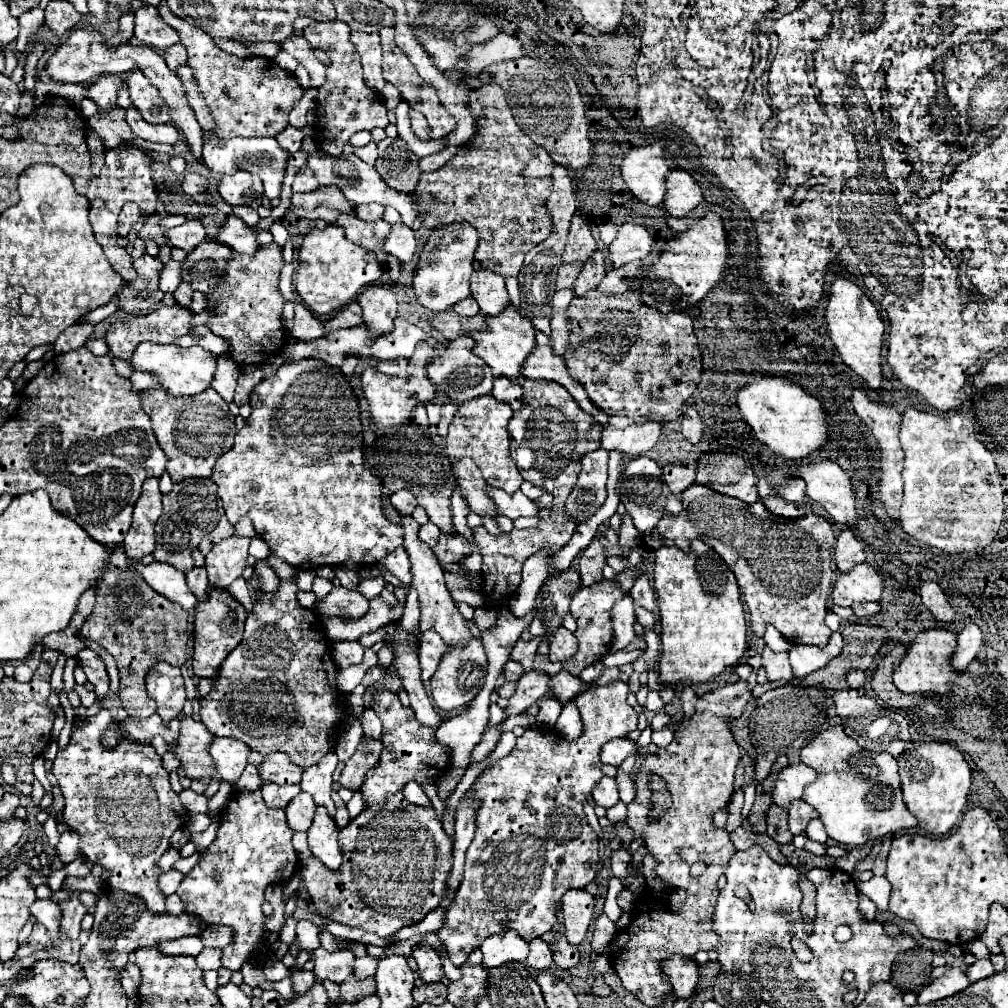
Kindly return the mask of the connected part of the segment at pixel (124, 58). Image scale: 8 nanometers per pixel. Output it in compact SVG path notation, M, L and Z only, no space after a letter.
M84 23L84 25L78 25L76 31L72 31L70 37L48 59L46 69L48 69L52 79L66 81L66 83L92 83L100 75L106 75L106 73L126 73L126 71L132 71L132 69L144 71L144 75L150 79L150 83L160 89L160 95L168 103L168 107L172 107L172 125L182 131L182 137L190 145L194 157L196 159L202 157L202 129L200 129L200 125L198 125L198 121L194 117L192 107L188 105L184 87L182 87L178 75L168 69L168 65L164 63L162 55L156 53L152 47L130 45L130 43L124 43L124 45L118 45L118 47L110 47L108 39L104 37L102 31L98 31L92 25Z

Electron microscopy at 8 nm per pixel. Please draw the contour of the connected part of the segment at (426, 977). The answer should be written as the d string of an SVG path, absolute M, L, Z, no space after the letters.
M414 947L414 959L418 963L418 973L424 983L442 979L442 961L432 947Z

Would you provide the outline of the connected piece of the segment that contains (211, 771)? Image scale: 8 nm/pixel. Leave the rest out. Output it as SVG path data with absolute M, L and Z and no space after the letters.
M184 715L180 725L180 739L176 741L176 747L172 747L172 751L182 761L182 767L190 779L216 777L216 765L212 755L208 753L212 741L214 735L208 733L200 721L194 721L190 715Z

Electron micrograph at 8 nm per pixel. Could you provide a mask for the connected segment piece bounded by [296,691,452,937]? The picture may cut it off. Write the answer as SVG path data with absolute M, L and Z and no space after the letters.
M378 691L372 699L372 709L384 727L384 751L378 767L366 775L362 787L368 809L340 829L340 869L332 871L320 859L308 857L298 861L296 873L306 883L314 911L330 913L336 907L332 913L334 921L390 937L402 927L422 921L440 905L446 891L446 877L452 867L452 841L438 823L434 807L408 803L402 797L402 789L410 779L418 783L424 779L438 781L440 773L446 773L450 767L452 751L436 743L434 729L418 723L414 711L404 707L396 693Z

